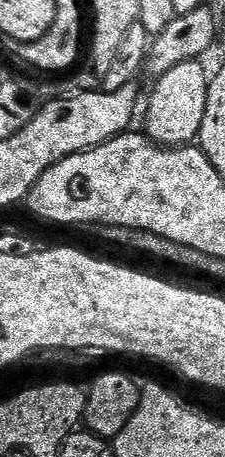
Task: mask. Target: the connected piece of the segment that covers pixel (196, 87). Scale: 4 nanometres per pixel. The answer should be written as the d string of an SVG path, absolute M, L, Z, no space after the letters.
M180 60L170 66L160 78L154 79L155 87L151 90L151 99L146 99L147 127L145 133L160 146L174 148L194 143L199 137L201 120L205 120L205 100L209 70L199 62Z

